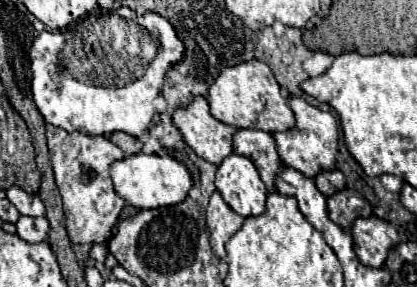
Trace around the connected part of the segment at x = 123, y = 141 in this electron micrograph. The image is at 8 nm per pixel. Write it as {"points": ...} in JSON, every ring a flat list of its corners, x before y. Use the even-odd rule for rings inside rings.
{"points":[[122,131,112,133,112,135,110,135,110,141,116,143,116,145,124,151,124,155,136,155,136,153,140,153,140,149,142,149,142,141,140,141,138,137,132,137,132,135,122,133]]}

